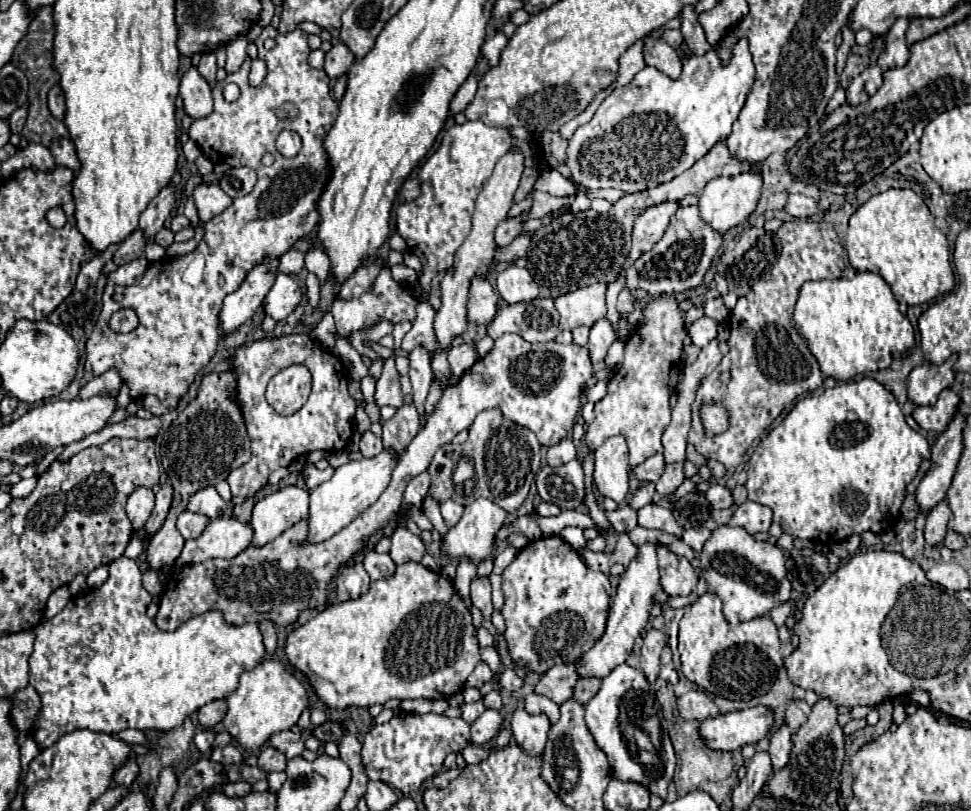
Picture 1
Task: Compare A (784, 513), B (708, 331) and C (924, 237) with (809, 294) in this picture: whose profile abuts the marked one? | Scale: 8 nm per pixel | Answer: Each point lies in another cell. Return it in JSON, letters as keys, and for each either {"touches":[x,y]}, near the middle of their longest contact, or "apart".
{"A":{"touches":[852,379]},"B":"apart","C":{"touches":[883,280]}}

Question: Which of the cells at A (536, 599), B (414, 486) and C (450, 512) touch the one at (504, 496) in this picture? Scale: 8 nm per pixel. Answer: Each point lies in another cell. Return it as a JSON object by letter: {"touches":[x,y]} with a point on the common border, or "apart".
{"A":"apart","B":{"touches":[430,481]},"C":{"touches":[453,500]}}

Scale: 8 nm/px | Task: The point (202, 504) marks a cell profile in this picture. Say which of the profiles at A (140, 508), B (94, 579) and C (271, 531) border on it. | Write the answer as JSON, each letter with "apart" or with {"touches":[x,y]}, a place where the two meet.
{"A":"apart","B":"apart","C":"apart"}

